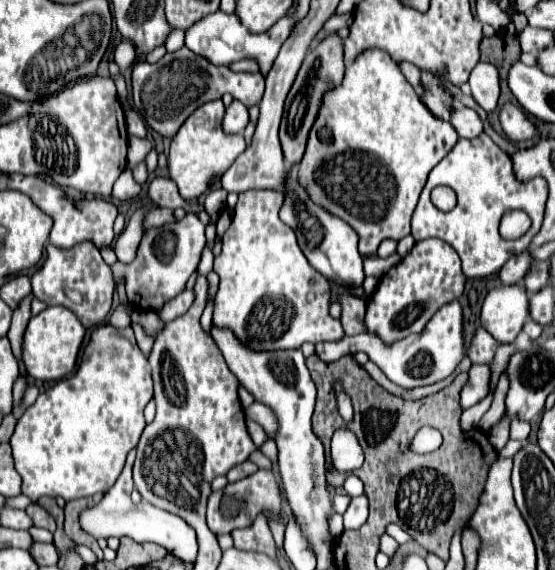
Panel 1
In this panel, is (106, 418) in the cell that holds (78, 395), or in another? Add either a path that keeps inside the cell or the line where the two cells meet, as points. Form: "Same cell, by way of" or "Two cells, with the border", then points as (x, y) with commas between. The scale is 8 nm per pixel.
Same cell, by way of (98, 420)

